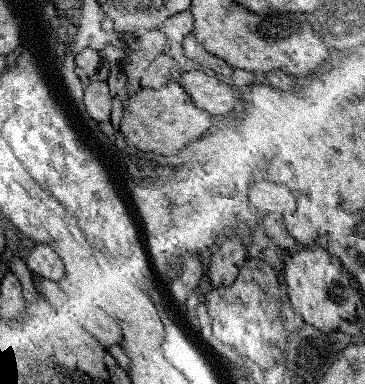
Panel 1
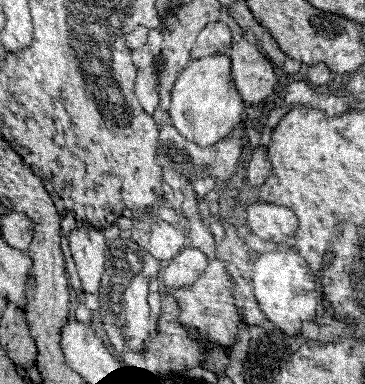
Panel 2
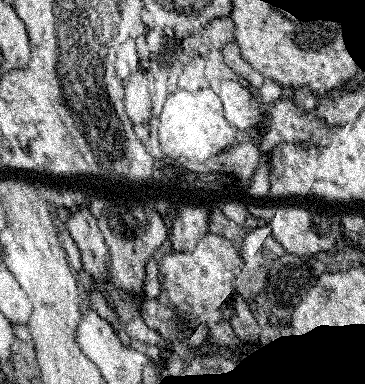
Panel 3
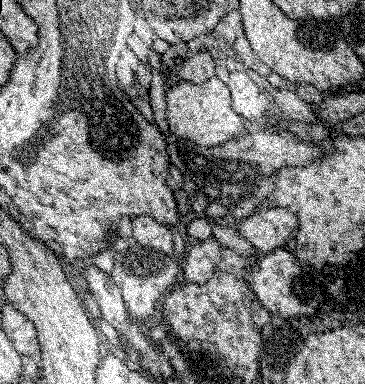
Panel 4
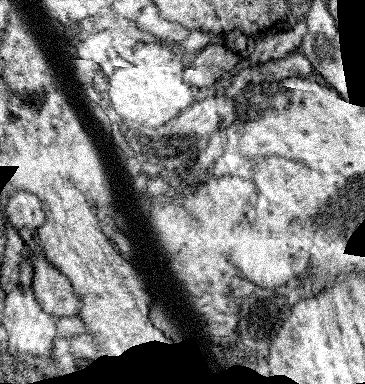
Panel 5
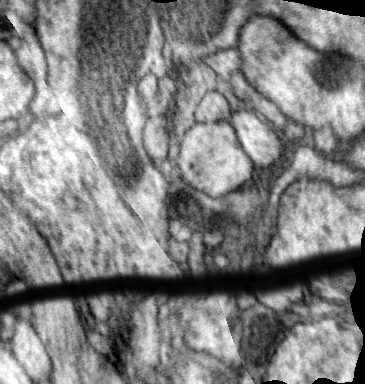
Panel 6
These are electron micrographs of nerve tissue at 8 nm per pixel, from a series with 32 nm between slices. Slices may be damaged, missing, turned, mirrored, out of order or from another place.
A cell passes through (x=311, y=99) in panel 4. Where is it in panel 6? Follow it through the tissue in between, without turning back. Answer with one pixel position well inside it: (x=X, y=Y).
(x=325, y=141)

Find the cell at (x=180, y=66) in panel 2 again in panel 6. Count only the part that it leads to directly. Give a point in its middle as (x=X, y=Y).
(x=191, y=84)

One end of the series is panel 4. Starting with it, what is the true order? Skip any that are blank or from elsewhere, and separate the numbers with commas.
4, 5, 3, 1, 6, 2

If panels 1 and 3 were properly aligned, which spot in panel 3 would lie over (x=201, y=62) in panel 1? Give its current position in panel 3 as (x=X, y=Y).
(x=236, y=71)

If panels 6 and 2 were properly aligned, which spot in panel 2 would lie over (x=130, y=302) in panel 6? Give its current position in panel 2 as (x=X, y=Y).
(x=122, y=277)

